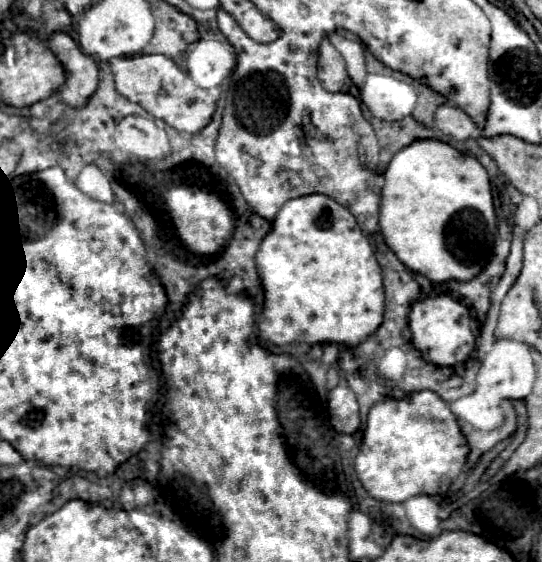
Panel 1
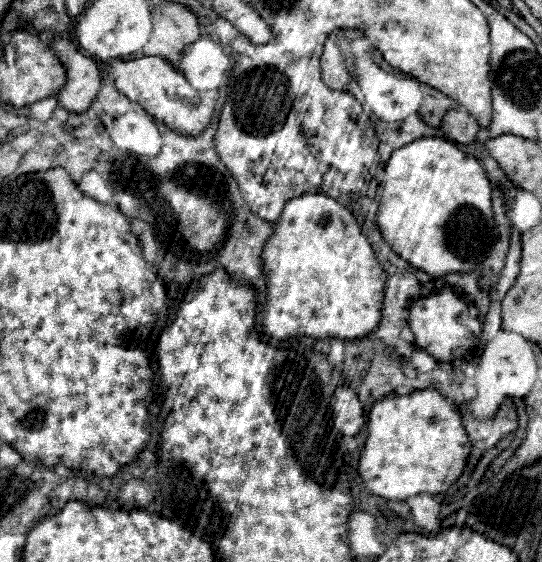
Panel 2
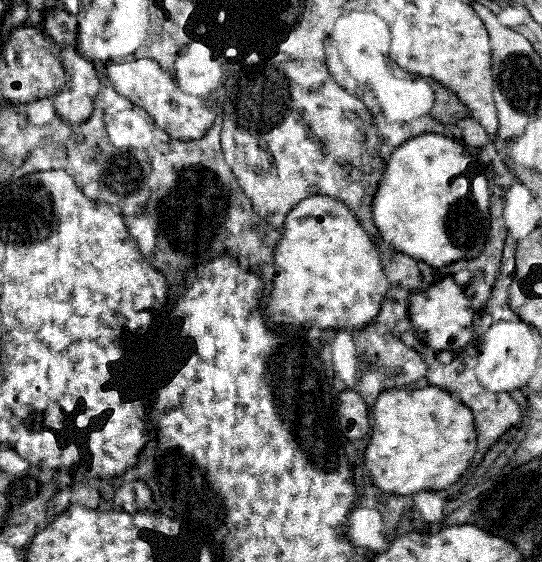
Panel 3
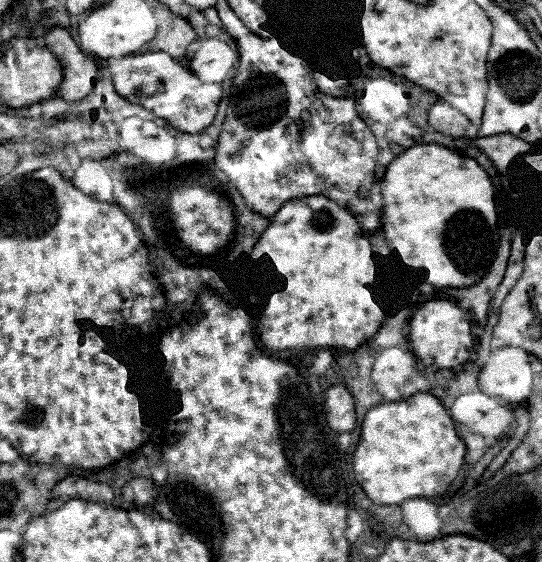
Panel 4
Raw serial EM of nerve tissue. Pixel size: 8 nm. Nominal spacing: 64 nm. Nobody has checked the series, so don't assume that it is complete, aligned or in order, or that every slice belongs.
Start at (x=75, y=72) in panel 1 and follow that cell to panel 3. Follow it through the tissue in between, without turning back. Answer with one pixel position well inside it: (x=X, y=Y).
(x=74, y=104)

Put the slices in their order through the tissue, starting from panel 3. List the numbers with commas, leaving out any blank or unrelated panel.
3, 2, 1, 4

